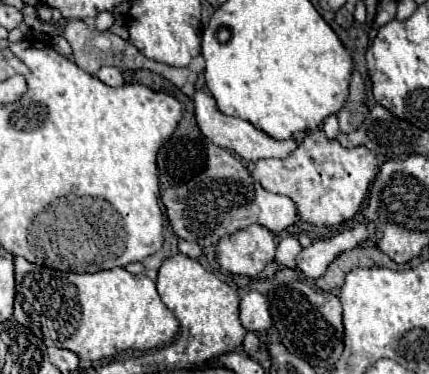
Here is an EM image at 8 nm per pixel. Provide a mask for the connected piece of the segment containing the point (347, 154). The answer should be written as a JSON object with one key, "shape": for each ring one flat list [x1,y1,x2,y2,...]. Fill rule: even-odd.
{"shape":[[313,130,305,134,289,158,255,162,253,178,265,190,289,196,297,206,297,216,301,222,313,226,339,226,353,220,361,210,377,170,379,162,373,150,365,146,343,148,339,140,329,140,323,130]]}

